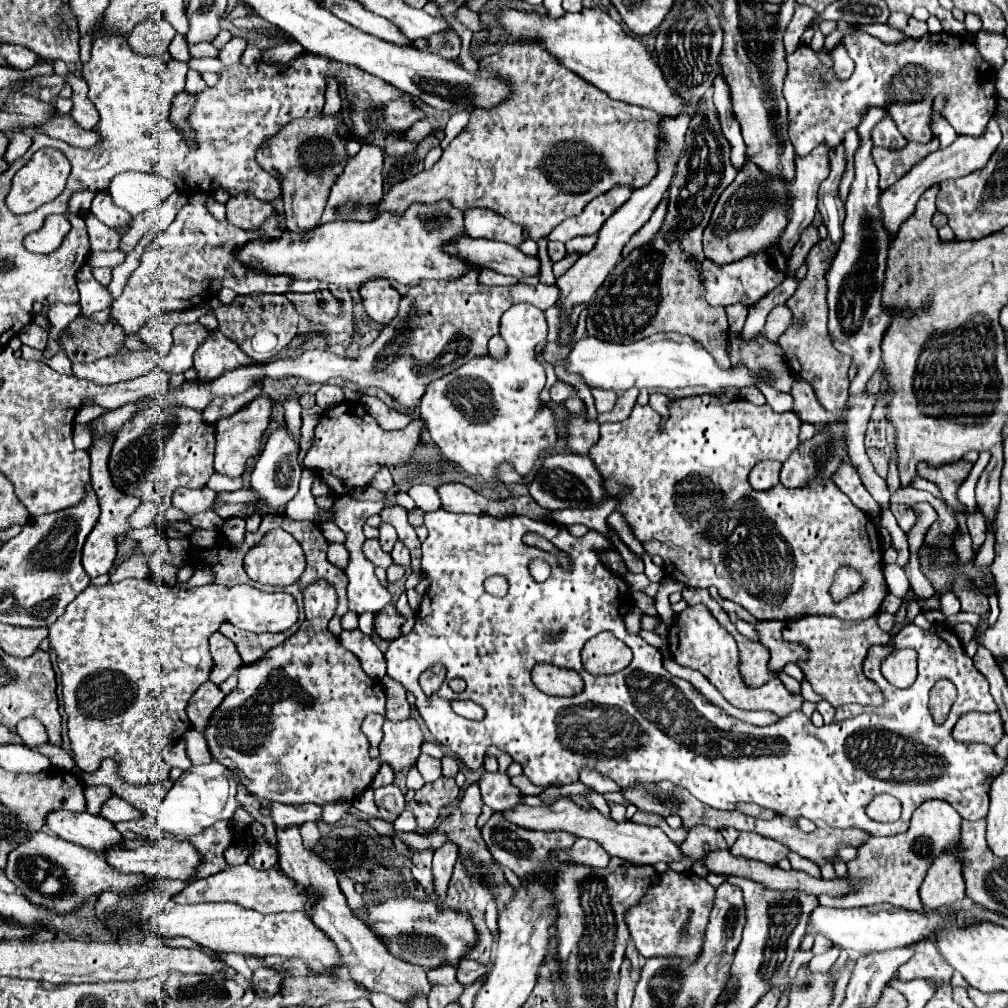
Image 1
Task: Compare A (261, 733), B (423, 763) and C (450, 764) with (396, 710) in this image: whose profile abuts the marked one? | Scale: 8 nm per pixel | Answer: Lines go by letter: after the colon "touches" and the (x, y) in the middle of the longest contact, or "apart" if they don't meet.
A: touches (385, 695)
B: apart
C: apart

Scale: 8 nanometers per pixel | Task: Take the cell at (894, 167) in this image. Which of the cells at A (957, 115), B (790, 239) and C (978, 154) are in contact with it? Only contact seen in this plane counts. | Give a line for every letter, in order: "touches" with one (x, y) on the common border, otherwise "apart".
A: touches (921, 142)
B: apart
C: touches (909, 170)

